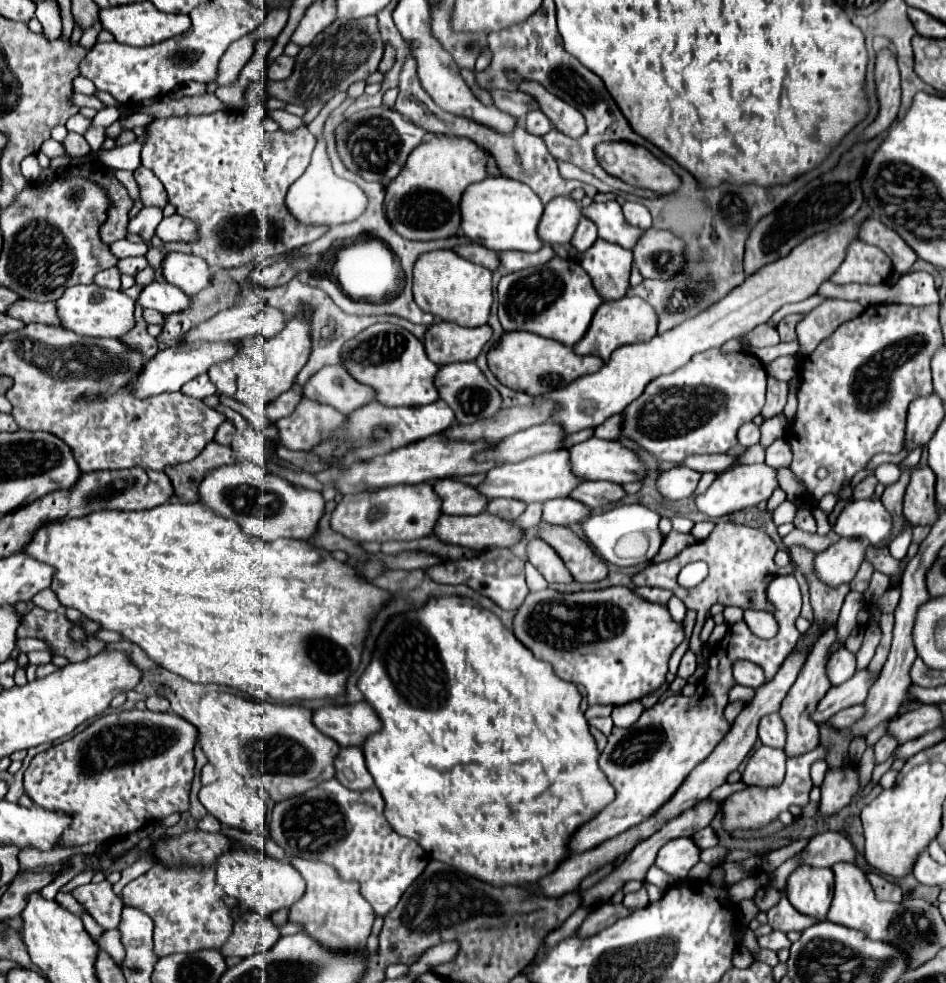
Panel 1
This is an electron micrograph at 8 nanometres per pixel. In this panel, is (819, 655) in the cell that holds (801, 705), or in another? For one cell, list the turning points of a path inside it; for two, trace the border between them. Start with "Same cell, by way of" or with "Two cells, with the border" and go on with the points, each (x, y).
Same cell, by way of (808, 696)

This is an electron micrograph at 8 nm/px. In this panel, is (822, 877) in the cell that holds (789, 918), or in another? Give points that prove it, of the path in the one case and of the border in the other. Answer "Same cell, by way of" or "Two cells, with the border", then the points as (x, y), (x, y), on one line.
Two cells, with the border (785, 897), (798, 912), (819, 918), (821, 921)

